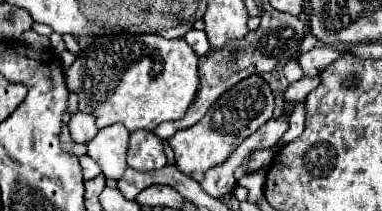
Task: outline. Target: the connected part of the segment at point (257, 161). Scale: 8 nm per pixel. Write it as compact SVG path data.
M260 149L260 151L254 151L254 155L250 155L250 161L248 161L248 171L246 175L258 171L260 167L268 165L272 161L272 151L274 149Z

